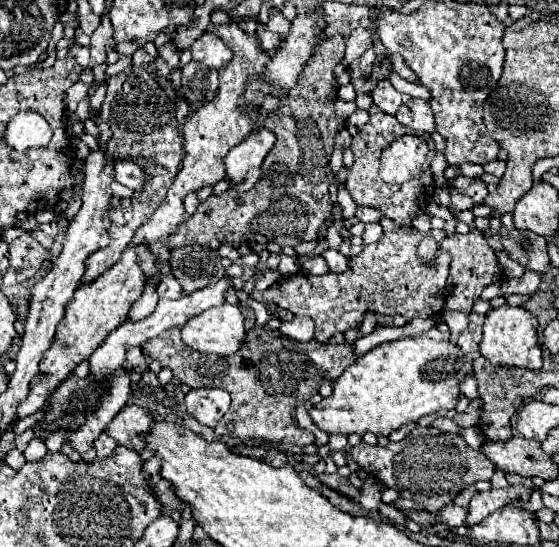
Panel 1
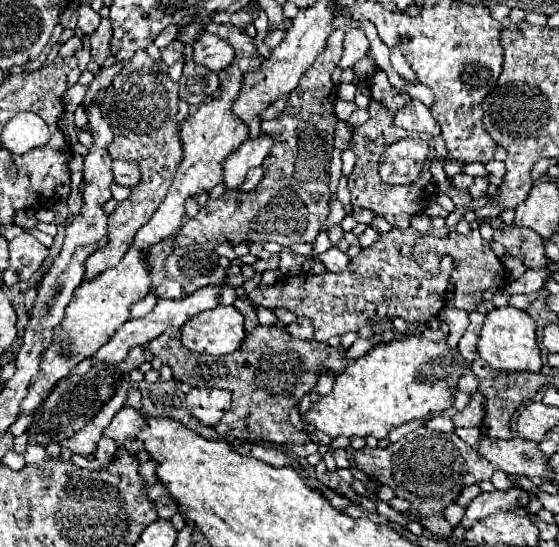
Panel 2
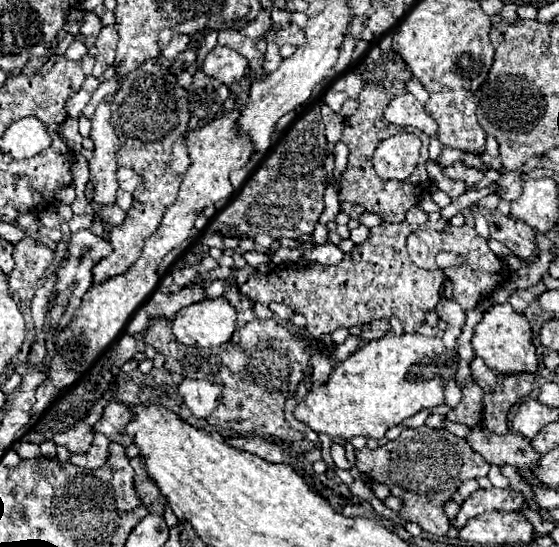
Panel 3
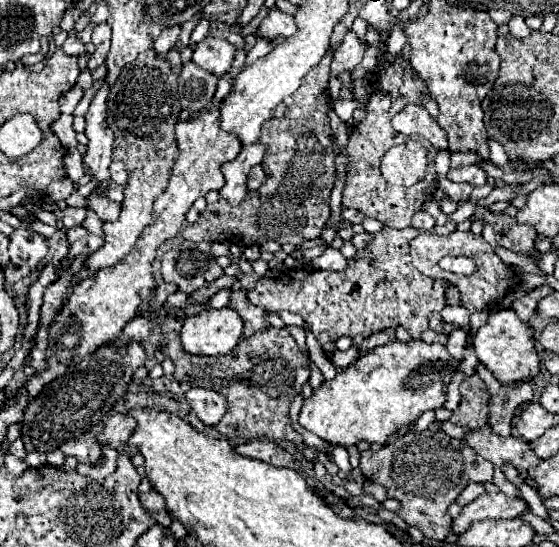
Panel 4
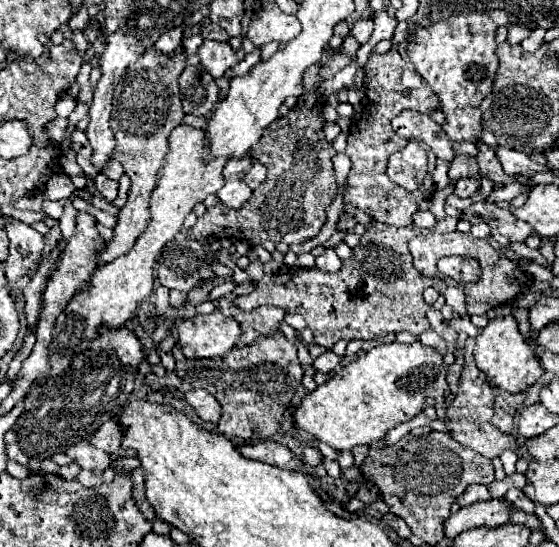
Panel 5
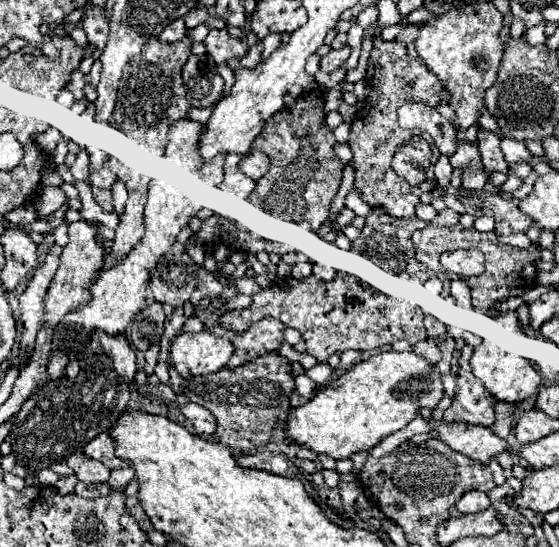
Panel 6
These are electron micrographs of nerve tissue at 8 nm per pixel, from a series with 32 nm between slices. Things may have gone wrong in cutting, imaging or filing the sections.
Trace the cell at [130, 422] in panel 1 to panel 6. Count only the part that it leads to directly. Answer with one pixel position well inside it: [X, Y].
[102, 449]

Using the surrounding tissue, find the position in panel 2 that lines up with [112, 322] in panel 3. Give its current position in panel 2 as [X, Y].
[103, 313]

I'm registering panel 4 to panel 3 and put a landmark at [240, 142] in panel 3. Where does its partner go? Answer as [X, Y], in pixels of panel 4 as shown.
[230, 132]

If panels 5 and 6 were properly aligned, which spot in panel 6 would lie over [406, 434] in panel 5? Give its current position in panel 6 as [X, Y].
[403, 441]

